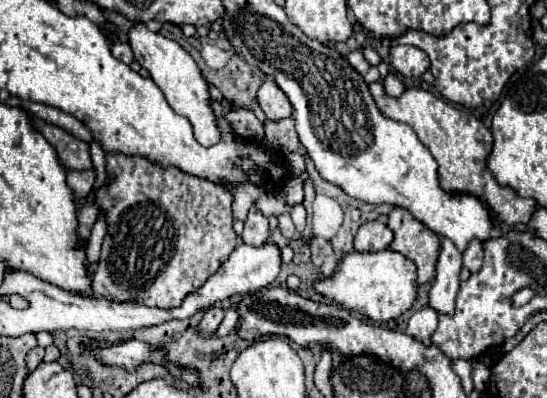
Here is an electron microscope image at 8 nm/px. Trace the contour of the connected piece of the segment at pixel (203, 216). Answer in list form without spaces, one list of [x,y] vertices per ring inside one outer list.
[[[111,152],[107,154],[107,174],[113,176],[109,182],[105,182],[101,188],[95,188],[95,168],[89,168],[89,170],[67,170],[67,186],[73,190],[73,196],[79,204],[83,204],[89,196],[95,196],[95,204],[99,208],[99,212],[105,214],[105,224],[107,224],[107,234],[105,234],[105,240],[103,240],[103,246],[101,246],[101,258],[95,266],[95,274],[93,274],[93,280],[91,280],[91,290],[93,290],[93,296],[99,296],[99,298],[105,298],[109,302],[135,302],[135,304],[145,304],[145,306],[151,306],[151,308],[177,308],[177,304],[181,304],[181,300],[185,300],[185,296],[189,296],[189,292],[197,292],[197,288],[201,288],[201,284],[205,284],[205,280],[209,280],[209,276],[213,276],[221,264],[225,264],[225,260],[229,258],[229,254],[233,252],[235,248],[235,240],[237,240],[237,234],[233,230],[233,214],[231,214],[231,194],[229,190],[225,190],[223,186],[211,182],[211,180],[205,180],[205,178],[197,178],[197,176],[189,176],[185,172],[181,172],[179,168],[175,166],[169,166],[169,168],[163,168],[159,166],[157,162],[151,162],[143,156],[127,156],[123,152]]]

